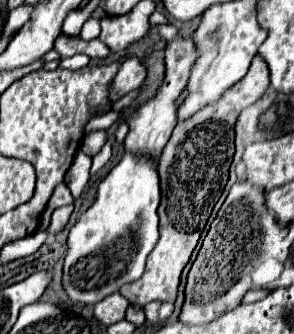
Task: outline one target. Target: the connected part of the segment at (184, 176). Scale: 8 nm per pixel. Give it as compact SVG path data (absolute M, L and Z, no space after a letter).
M252 60L248 74L228 88L216 104L208 104L194 114L194 118L182 120L182 126L176 126L172 138L162 150L160 156L160 188L162 188L162 202L158 208L160 216L160 240L156 248L150 252L146 260L146 272L140 280L124 284L120 294L138 306L146 306L148 302L162 300L174 302L178 294L180 274L188 264L192 250L196 248L200 234L206 226L208 216L212 214L214 204L218 202L226 180L228 170L234 156L234 126L238 114L254 104L268 88L268 66L258 60Z

